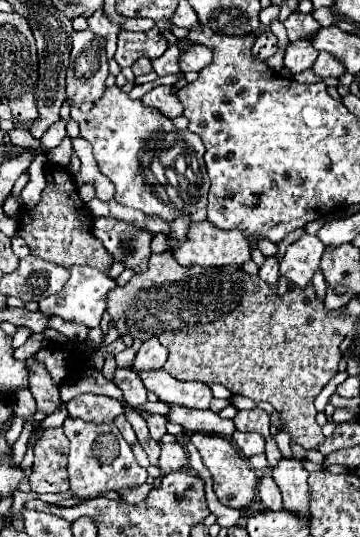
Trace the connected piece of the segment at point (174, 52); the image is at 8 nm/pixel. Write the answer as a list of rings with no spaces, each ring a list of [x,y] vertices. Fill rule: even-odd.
[[[170,45],[164,55],[160,55],[158,59],[152,59],[152,67],[160,77],[182,75],[182,71],[178,67],[178,57],[180,57],[180,49],[176,45]]]

